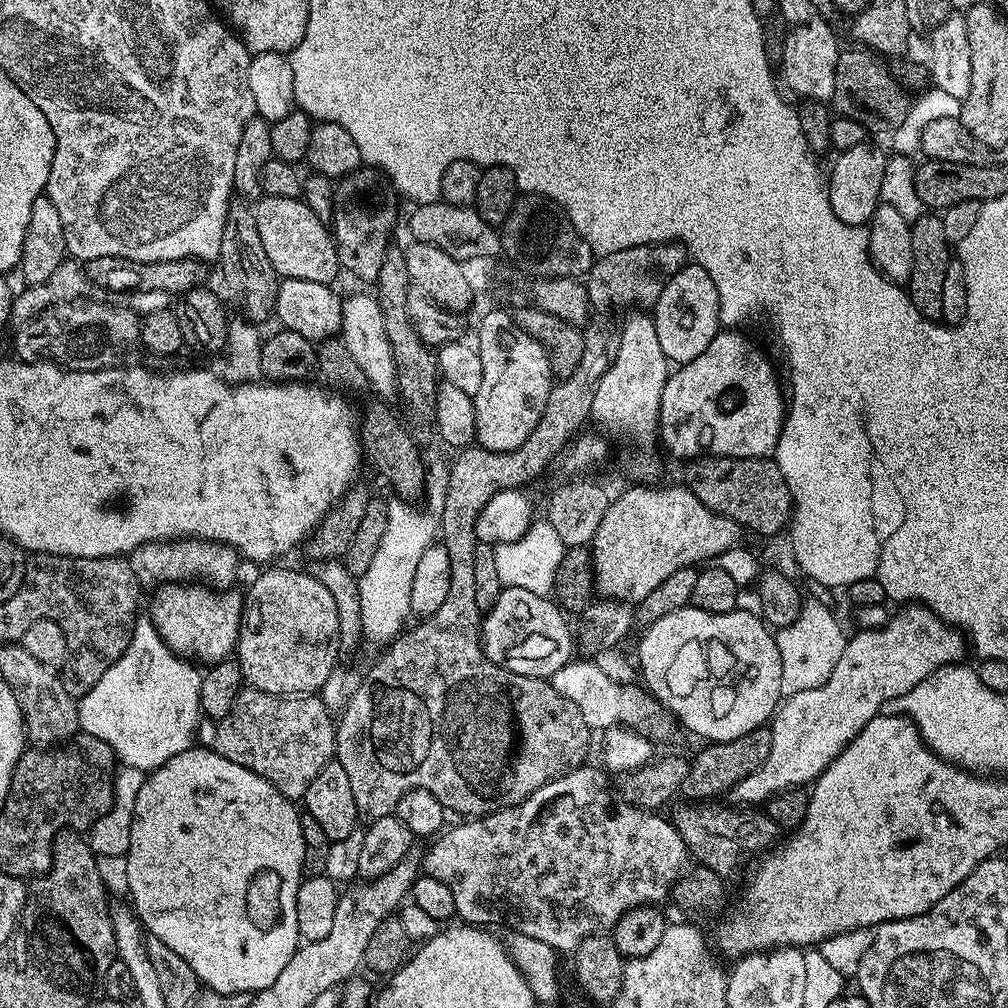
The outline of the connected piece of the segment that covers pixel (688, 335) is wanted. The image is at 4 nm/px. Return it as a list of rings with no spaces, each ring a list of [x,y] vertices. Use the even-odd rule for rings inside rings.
[[[695,262],[685,263],[684,269],[662,290],[662,294],[654,305],[654,319],[658,330],[658,342],[662,345],[662,354],[673,365],[679,366],[698,358],[706,346],[721,331],[720,307],[718,306],[718,290],[714,286],[710,274],[702,270],[702,266]]]

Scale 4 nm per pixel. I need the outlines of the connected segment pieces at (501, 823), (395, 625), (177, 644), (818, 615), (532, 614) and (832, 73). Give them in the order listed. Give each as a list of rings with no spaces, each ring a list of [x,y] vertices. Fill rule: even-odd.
[[[588,767],[573,768],[567,775],[560,776],[557,780],[548,781],[538,790],[534,790],[534,794],[530,794],[530,798],[526,798],[521,804],[515,804],[513,808],[503,808],[497,812],[492,812],[489,816],[465,819],[460,822],[457,828],[450,829],[451,827],[449,827],[435,841],[437,844],[428,853],[423,853],[423,871],[427,875],[441,880],[451,890],[454,894],[456,916],[463,923],[473,926],[505,924],[505,929],[521,932],[530,938],[538,938],[538,942],[546,942],[546,946],[555,948],[557,953],[568,952],[568,954],[572,954],[575,953],[581,942],[595,937],[599,933],[596,932],[599,928],[611,929],[613,924],[620,921],[622,914],[626,914],[631,908],[660,906],[663,905],[664,899],[667,901],[671,897],[672,887],[681,873],[685,871],[690,860],[688,847],[682,842],[682,834],[678,834],[678,830],[672,825],[672,821],[667,815],[656,810],[645,810],[637,808],[635,804],[629,804],[617,789],[616,792],[612,789],[612,784],[608,781],[610,779],[609,773],[603,767]]]
[[[401,498],[387,501],[386,538],[382,538],[382,543],[378,545],[378,551],[370,562],[370,570],[358,577],[362,636],[365,641],[373,640],[379,646],[391,644],[405,631],[409,623],[408,616],[413,615],[410,586],[414,582],[414,570],[422,554],[426,554],[426,550],[438,536],[437,513],[419,512],[414,505],[416,504]]]
[[[177,582],[160,585],[153,596],[156,597],[152,600],[150,613],[152,625],[158,630],[162,642],[166,642],[176,656],[211,666],[235,653],[240,633],[240,613],[244,611],[239,591],[213,590],[200,582]]]
[[[808,599],[801,603],[798,618],[794,618],[790,626],[779,629],[775,637],[782,658],[782,693],[785,697],[822,686],[822,682],[834,674],[834,666],[838,666],[846,643],[846,632],[840,629],[835,614],[826,605]]]
[[[501,587],[498,598],[494,602],[492,608],[487,609],[482,616],[482,643],[484,646],[484,654],[489,660],[494,661],[496,664],[501,664],[506,670],[510,670],[514,674],[522,674],[523,676],[538,676],[541,678],[551,678],[558,670],[562,670],[572,659],[574,653],[572,653],[572,640],[574,644],[574,632],[568,629],[565,613],[561,611],[559,607],[548,596],[539,596],[538,594],[532,594],[528,590]]]
[[[811,18],[804,24],[795,25],[789,31],[792,33],[782,40],[778,68],[782,73],[783,87],[788,87],[794,95],[804,100],[831,101],[836,89],[836,67],[842,45],[836,41],[835,30],[824,20],[827,19]]]

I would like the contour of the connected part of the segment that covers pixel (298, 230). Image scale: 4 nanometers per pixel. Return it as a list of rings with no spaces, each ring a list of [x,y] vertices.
[[[261,195],[255,201],[254,211],[258,234],[262,238],[262,247],[274,266],[277,277],[289,280],[302,278],[302,282],[333,283],[336,275],[341,275],[340,259],[336,253],[336,242],[332,239],[329,225],[304,204],[303,199],[278,198]]]

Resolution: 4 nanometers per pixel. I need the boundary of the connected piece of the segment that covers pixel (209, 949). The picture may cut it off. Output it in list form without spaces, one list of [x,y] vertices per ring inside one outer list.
[[[193,746],[187,748],[182,754],[170,758],[170,762],[166,762],[160,768],[156,768],[154,771],[145,775],[142,788],[138,792],[137,802],[134,803],[133,820],[130,826],[130,844],[126,855],[127,877],[129,879],[127,895],[129,897],[132,896],[132,900],[130,899],[131,907],[134,909],[136,915],[140,917],[140,922],[144,925],[145,933],[148,936],[153,936],[162,942],[166,942],[166,946],[170,946],[170,950],[174,950],[174,954],[178,954],[178,958],[182,958],[182,962],[186,962],[186,966],[190,966],[190,970],[194,970],[194,974],[200,979],[200,983],[205,989],[213,992],[221,992],[222,994],[234,994],[235,992],[250,992],[255,994],[261,992],[275,982],[278,974],[282,974],[282,969],[286,967],[286,962],[290,962],[290,958],[296,953],[296,949],[301,943],[300,931],[298,930],[298,906],[296,905],[296,899],[298,898],[298,886],[300,885],[304,870],[304,839],[302,838],[302,826],[300,825],[301,813],[299,811],[296,812],[296,808],[297,805],[283,796],[273,784],[266,782],[266,778],[254,774],[241,761],[222,758],[222,754],[218,754],[211,747]]]

